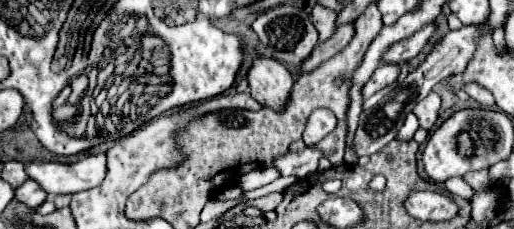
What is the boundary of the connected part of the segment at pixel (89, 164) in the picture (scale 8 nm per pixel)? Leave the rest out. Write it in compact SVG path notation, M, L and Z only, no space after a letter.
M89 155L75 163L25 163L25 173L51 197L73 195L93 189L105 179L105 155Z

